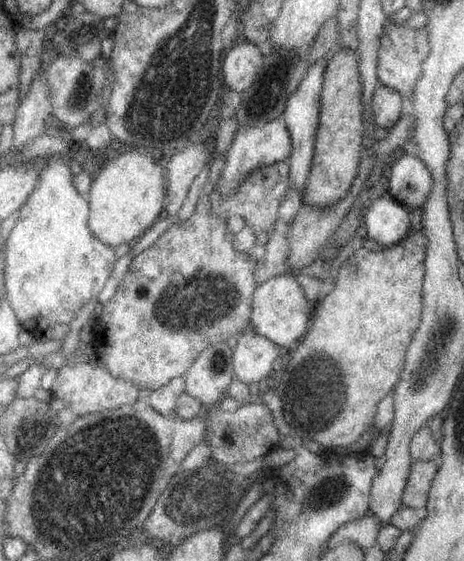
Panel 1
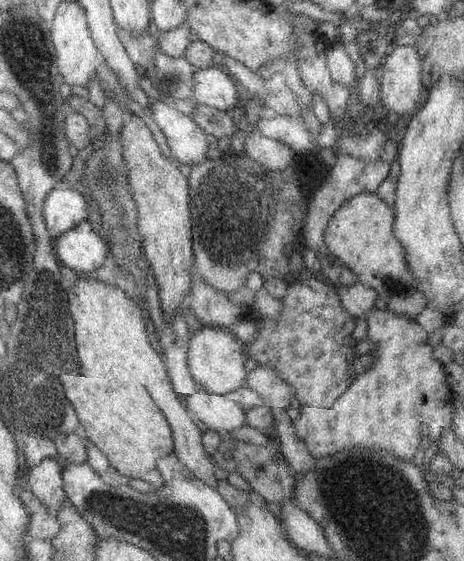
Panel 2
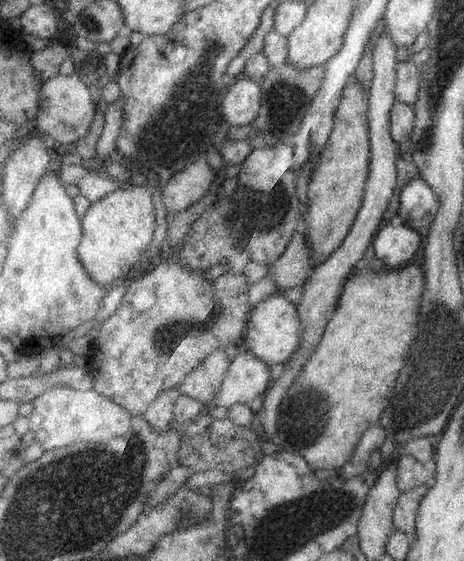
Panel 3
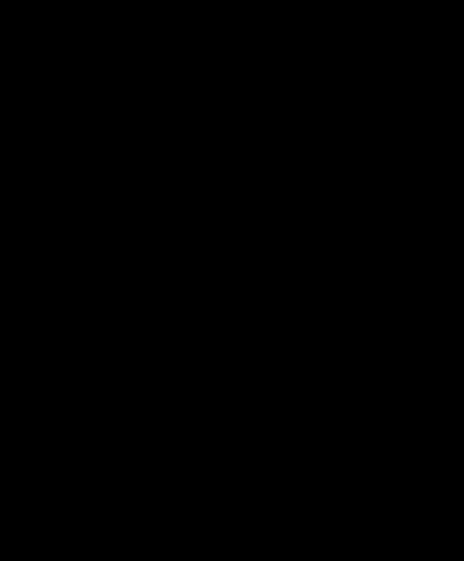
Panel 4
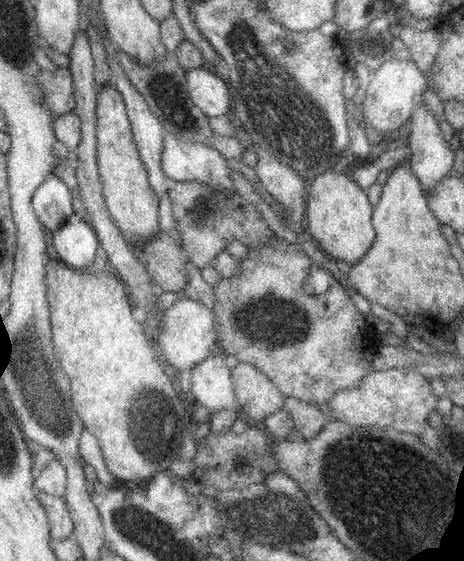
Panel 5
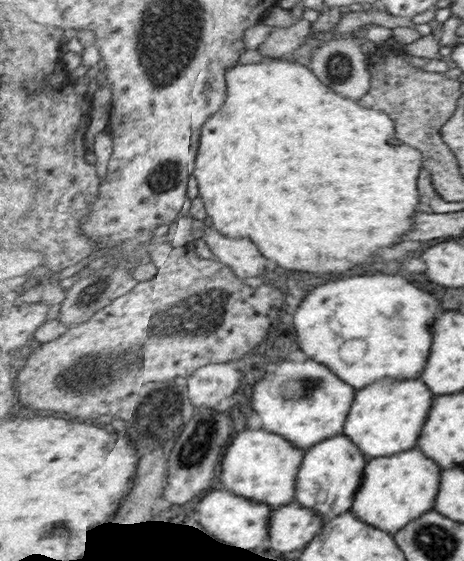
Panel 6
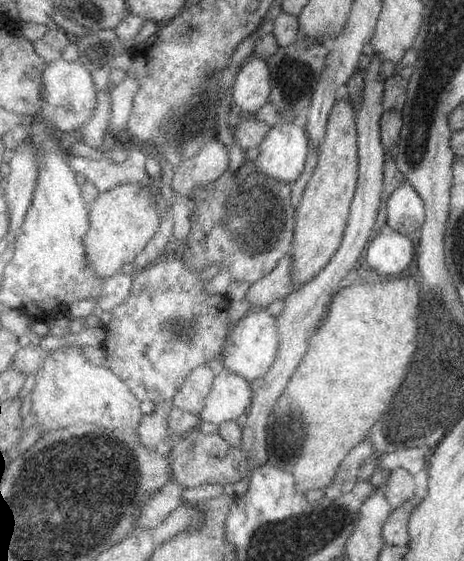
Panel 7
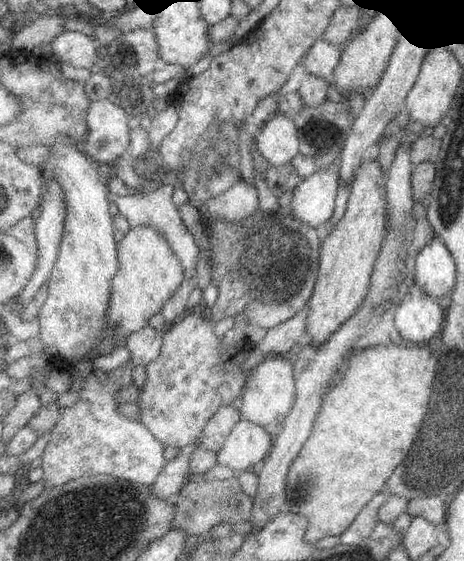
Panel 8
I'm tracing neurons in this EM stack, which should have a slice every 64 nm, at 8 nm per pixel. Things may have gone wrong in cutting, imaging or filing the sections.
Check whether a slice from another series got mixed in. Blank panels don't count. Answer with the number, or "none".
6

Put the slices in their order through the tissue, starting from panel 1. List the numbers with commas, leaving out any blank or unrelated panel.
1, 5, 3, 7, 8, 2

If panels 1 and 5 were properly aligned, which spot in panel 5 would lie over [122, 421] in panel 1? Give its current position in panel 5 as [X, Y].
[359, 439]

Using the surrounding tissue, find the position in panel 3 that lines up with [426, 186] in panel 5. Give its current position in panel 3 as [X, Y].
[23, 201]

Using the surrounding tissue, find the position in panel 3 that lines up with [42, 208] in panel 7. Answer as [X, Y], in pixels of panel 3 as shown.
[35, 217]

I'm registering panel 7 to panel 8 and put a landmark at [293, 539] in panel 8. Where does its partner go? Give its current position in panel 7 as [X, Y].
[279, 495]

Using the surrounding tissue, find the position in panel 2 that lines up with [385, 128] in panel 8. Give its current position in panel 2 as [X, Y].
[113, 80]

